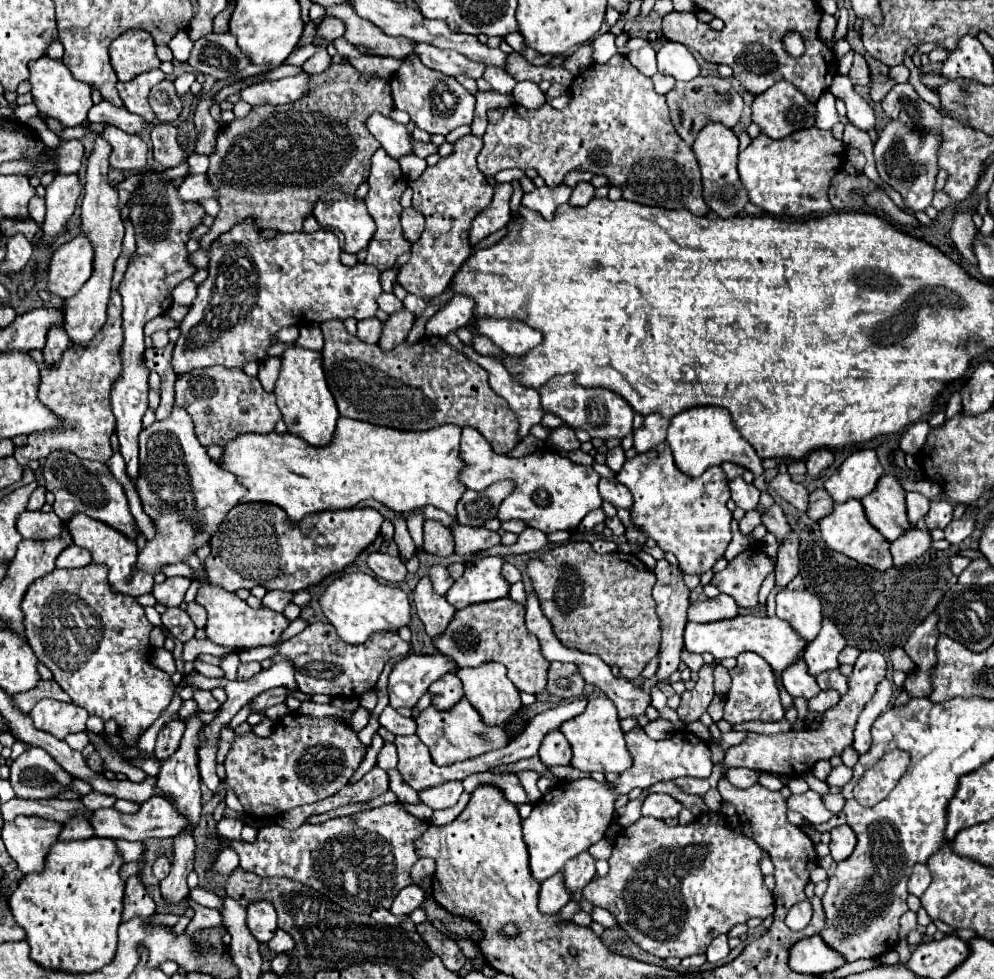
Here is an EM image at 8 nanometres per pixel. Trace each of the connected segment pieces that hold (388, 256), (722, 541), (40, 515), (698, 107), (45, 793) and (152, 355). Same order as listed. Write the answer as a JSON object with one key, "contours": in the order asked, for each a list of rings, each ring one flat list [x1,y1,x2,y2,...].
{"contours":[[[378,148,372,156,372,166,370,166,370,176,368,176,368,184,370,184,370,192,366,196,366,206,368,206,368,212,370,216,374,218,378,230,374,234,374,238,370,240,370,246,368,246,368,256,366,256,366,264,372,264,376,266,378,270,388,270,394,266,396,258,404,252,410,250,410,242,404,240,402,236,402,228,400,228,400,212,402,212,402,206,400,206,400,196,406,188,406,178,400,170,400,164,398,160,390,158,382,148]],[[662,442,658,448,626,460,616,480,634,496,634,506,630,510,632,522,640,526,652,540,656,540,664,552,672,552,678,558,684,574,700,576,712,570,732,540,732,512,726,508,730,488,720,466,708,468,698,478,688,478,678,472,668,444]],[[26,510,20,514,16,522,18,532,26,540,54,540,60,538,64,532,64,522,54,514,54,512,30,512]],[[698,76,690,82,676,82,676,86,666,94,666,100,670,106,670,118,678,128,678,134,686,140,686,144,692,144,698,132,708,122,718,120,724,126,732,128,742,114,742,96,736,92,734,86,730,86,728,80,716,76]],[[22,742,26,752,10,766,10,784,20,800,50,800,72,786,72,776,40,746]],[[170,342,164,348,146,348,146,364,150,370,156,370,162,376,162,394,160,394,160,406,156,410,156,420,164,420,174,406,174,380,176,372,172,368,172,352,174,342]]]}

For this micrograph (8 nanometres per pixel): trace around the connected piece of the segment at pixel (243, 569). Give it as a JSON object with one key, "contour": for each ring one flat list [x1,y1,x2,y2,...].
{"contour":[[246,502,232,508,226,520,220,524,218,532,212,540,212,554,208,556,204,568,210,586,220,586,228,592,236,592,238,588,254,588,264,586,266,590,308,590,320,584,334,572,342,572,346,566,354,564,358,556,380,536,380,526,384,516,374,508,352,508,342,512,318,512,314,516,306,516,300,522,290,522,286,512,280,506,270,502]]}

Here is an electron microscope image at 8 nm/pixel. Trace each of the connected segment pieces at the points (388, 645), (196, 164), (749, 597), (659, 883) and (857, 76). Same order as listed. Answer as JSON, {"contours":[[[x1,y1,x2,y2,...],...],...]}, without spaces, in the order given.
{"contours":[[[310,624,298,636,266,648,252,648,250,652,240,652,242,662,262,662,266,658,282,656,296,668,296,682,300,692,304,694,326,694,326,696,340,696,340,698,358,698,366,690,376,686,376,680,384,668,384,664,394,656,408,654,410,644,404,642,398,634,394,636,372,636,366,644,346,644,336,632,332,624]],[[191,153,187,159,189,166,189,174,206,174,209,167,209,159,206,155]],[[754,544,740,552,722,572,716,572,712,584,732,596,740,608,758,606,758,590,764,578,774,572,776,562,764,552,760,544]],[[702,814,688,826,668,826,658,818,640,818,616,836,612,856,608,858,610,872,602,878,594,878,582,890,582,898,592,906,606,908,610,914,614,914,626,934,642,950,658,958,686,958,704,954,708,944,716,936,726,934,732,926,750,918,764,920,772,916,774,898,762,882,762,872,758,868,760,858,760,846,748,836,730,830,722,814]],[[862,54,854,56,854,64,852,64,852,70,848,76,850,76,852,84,870,84,870,70,868,70,868,64]]]}

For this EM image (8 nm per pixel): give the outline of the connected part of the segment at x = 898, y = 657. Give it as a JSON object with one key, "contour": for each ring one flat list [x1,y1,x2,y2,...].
{"contour":[[896,648,896,650,892,652,892,664,894,664,894,670,904,672,906,676,910,676,910,674,916,670,914,662,910,660,910,656,906,654,904,648]]}

